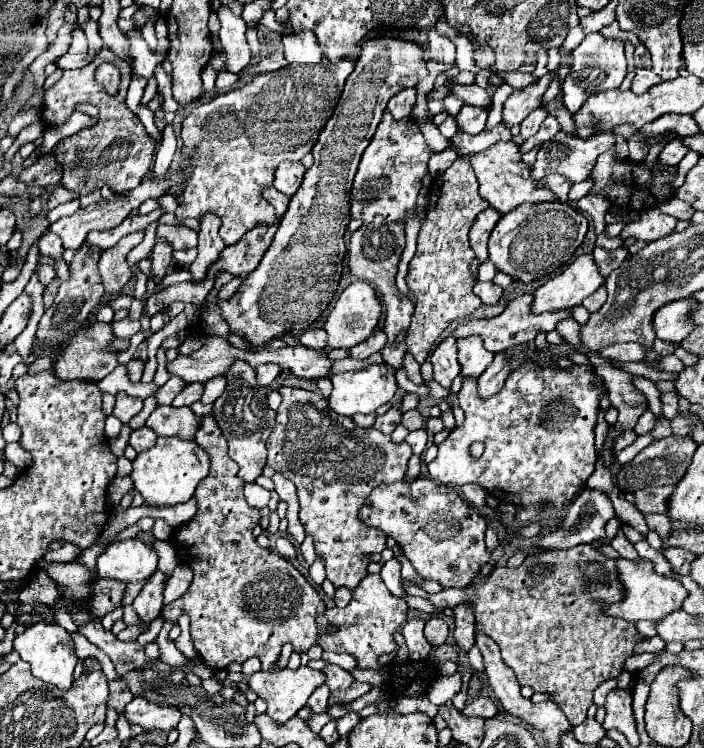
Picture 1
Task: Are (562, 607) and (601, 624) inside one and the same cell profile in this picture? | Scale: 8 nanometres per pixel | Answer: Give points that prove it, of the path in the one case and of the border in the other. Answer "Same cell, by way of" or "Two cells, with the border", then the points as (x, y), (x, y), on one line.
Same cell, by way of (577, 624)

